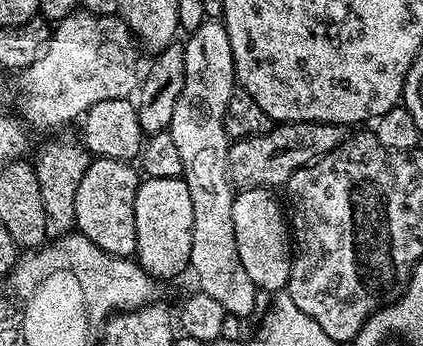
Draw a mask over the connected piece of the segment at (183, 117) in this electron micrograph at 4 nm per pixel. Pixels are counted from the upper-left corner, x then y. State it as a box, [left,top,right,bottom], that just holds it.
[168,19,260,318]

